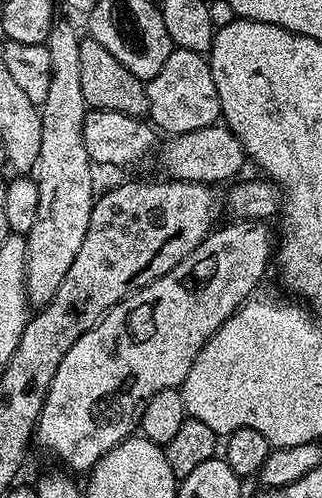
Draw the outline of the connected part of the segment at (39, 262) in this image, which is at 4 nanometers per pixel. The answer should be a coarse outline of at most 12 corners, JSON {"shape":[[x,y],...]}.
{"shape":[[80,32],[45,44],[49,94],[33,172],[27,301],[44,307],[73,265],[97,191],[83,144]]}

